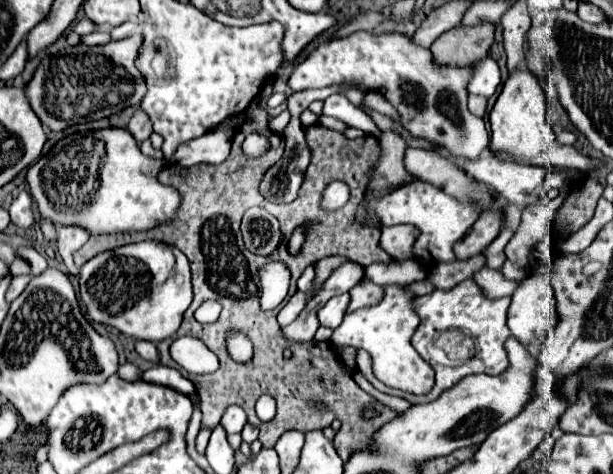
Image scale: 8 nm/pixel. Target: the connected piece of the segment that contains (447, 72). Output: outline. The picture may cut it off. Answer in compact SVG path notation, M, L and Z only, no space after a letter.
M351 33L343 39L333 39L319 45L303 63L289 75L287 85L293 91L321 89L337 83L355 83L363 91L377 91L397 107L401 127L419 139L427 139L433 147L455 159L475 161L489 145L489 135L483 119L477 119L467 105L467 69L433 67L431 51L413 45L411 37L399 33Z

